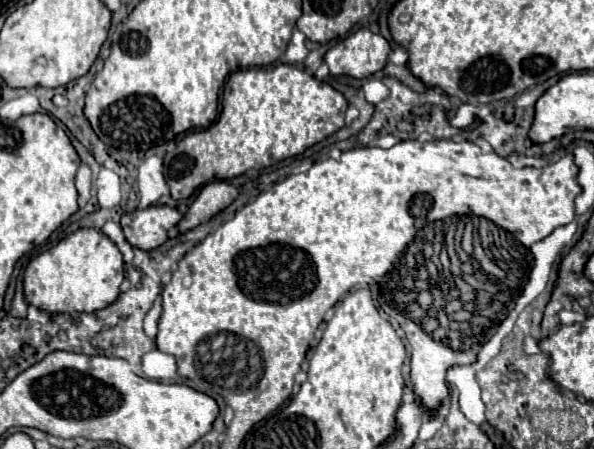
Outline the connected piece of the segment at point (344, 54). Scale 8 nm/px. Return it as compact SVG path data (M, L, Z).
M360 28L354 34L334 44L324 62L334 76L368 78L384 68L390 54L390 44L380 34L372 34L368 28Z

